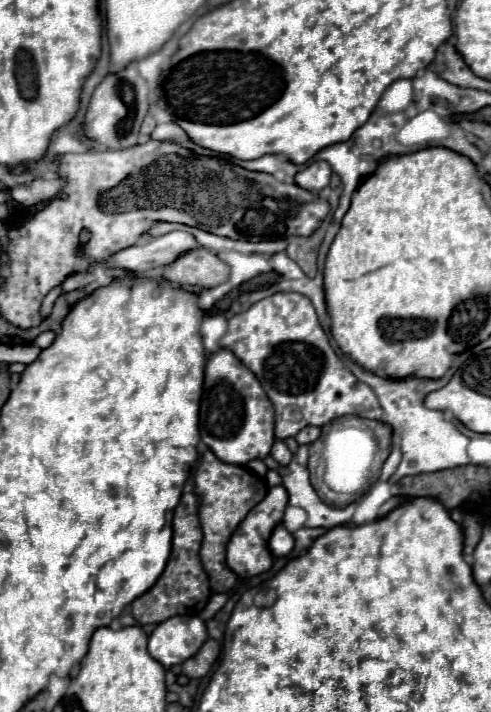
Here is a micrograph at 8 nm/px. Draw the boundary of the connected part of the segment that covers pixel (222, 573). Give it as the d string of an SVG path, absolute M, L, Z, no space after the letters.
M206 450L200 458L196 478L194 478L194 492L200 496L198 516L204 532L204 542L200 548L200 558L204 564L204 570L210 578L212 592L228 592L236 584L238 576L226 566L226 544L232 536L232 532L238 528L238 524L244 520L244 516L264 498L266 490L260 488L258 478L244 466L234 466L218 460L212 450Z

